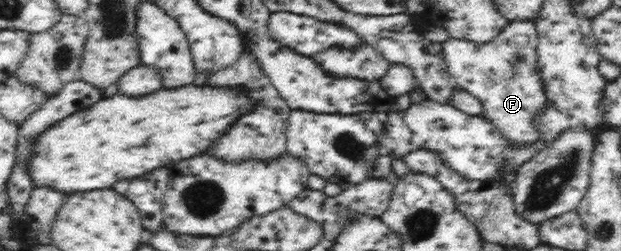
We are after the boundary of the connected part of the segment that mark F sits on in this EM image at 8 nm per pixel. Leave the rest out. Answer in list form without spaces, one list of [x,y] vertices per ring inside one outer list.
[[[534,20],[509,21],[488,43],[477,44],[449,37],[441,44],[454,89],[466,90],[476,96],[484,108],[482,117],[490,120],[510,142],[540,145],[541,135],[535,124],[535,115],[547,109],[547,97],[538,73]]]

